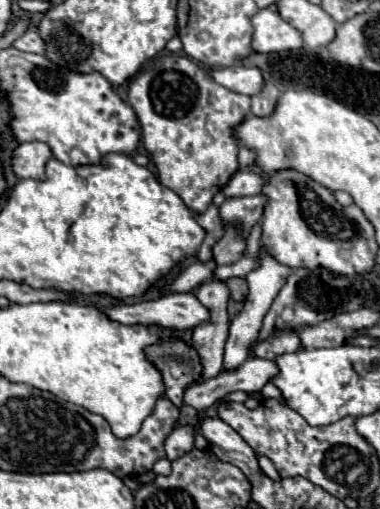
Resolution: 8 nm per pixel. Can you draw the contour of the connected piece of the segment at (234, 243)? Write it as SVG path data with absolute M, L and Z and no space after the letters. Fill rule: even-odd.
M229 229L225 231L223 239L213 247L213 257L217 265L229 265L241 259L243 251L245 251L245 241L237 235L235 229Z

